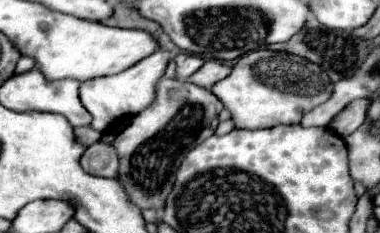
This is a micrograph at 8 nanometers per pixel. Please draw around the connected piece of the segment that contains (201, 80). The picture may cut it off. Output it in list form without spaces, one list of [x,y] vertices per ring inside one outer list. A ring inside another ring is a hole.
[[[212,59],[212,61],[206,61],[194,75],[190,75],[190,83],[198,85],[198,87],[210,89],[214,83],[218,83],[224,77],[228,77],[230,71],[232,71],[230,67],[226,67],[220,61]]]

